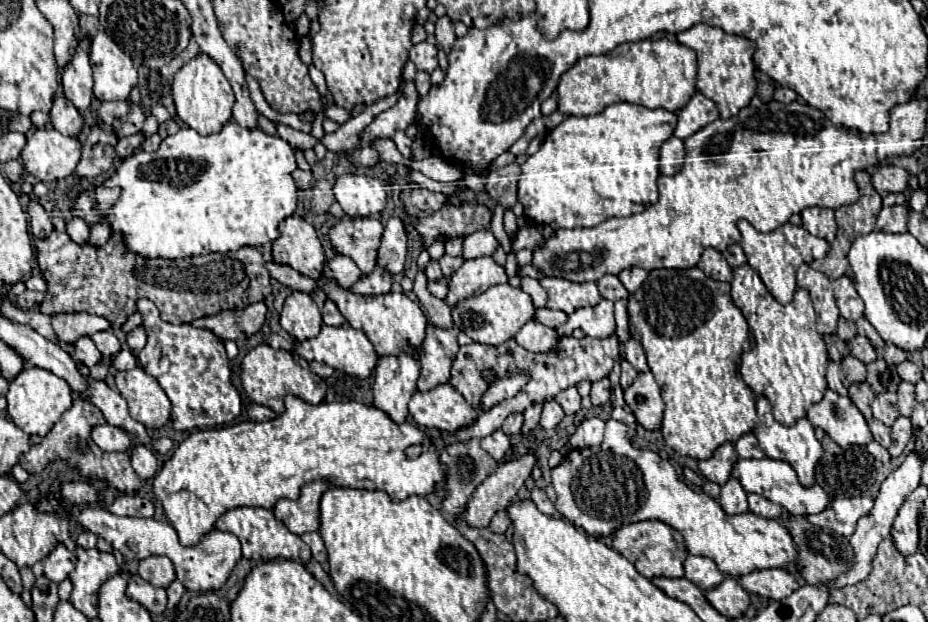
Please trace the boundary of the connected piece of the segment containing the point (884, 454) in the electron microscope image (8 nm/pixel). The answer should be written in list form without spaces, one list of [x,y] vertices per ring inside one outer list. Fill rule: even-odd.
[[[871,440],[871,442],[867,444],[867,450],[869,450],[869,454],[871,454],[875,460],[881,460],[881,462],[889,462],[889,460],[891,460],[889,452],[887,452],[879,442],[875,442],[875,440]]]

